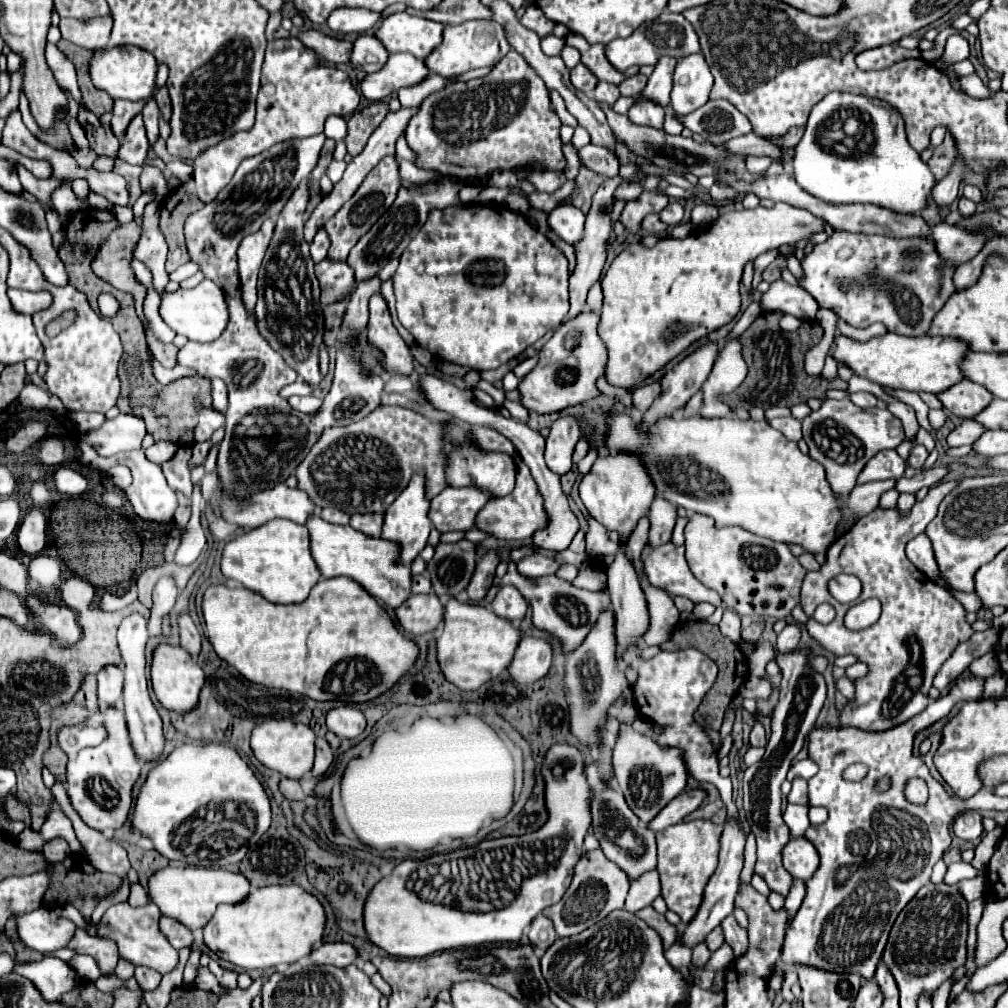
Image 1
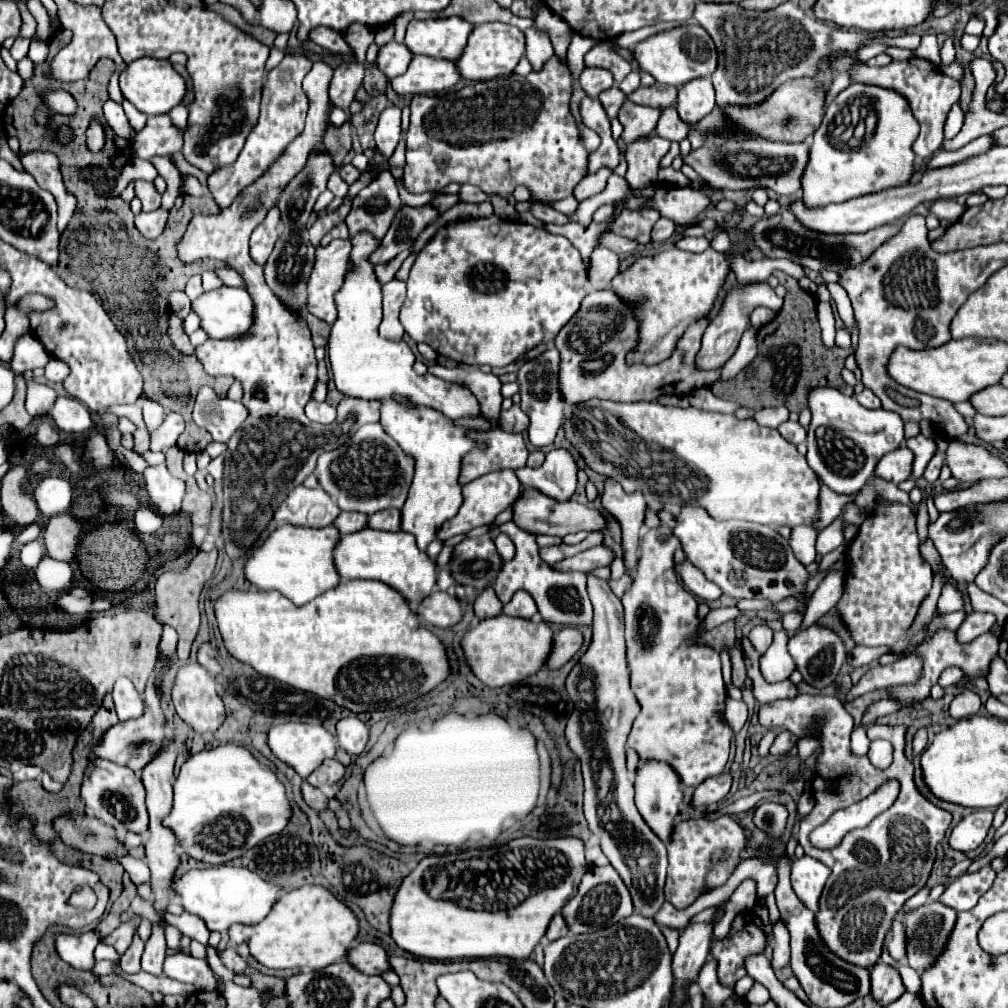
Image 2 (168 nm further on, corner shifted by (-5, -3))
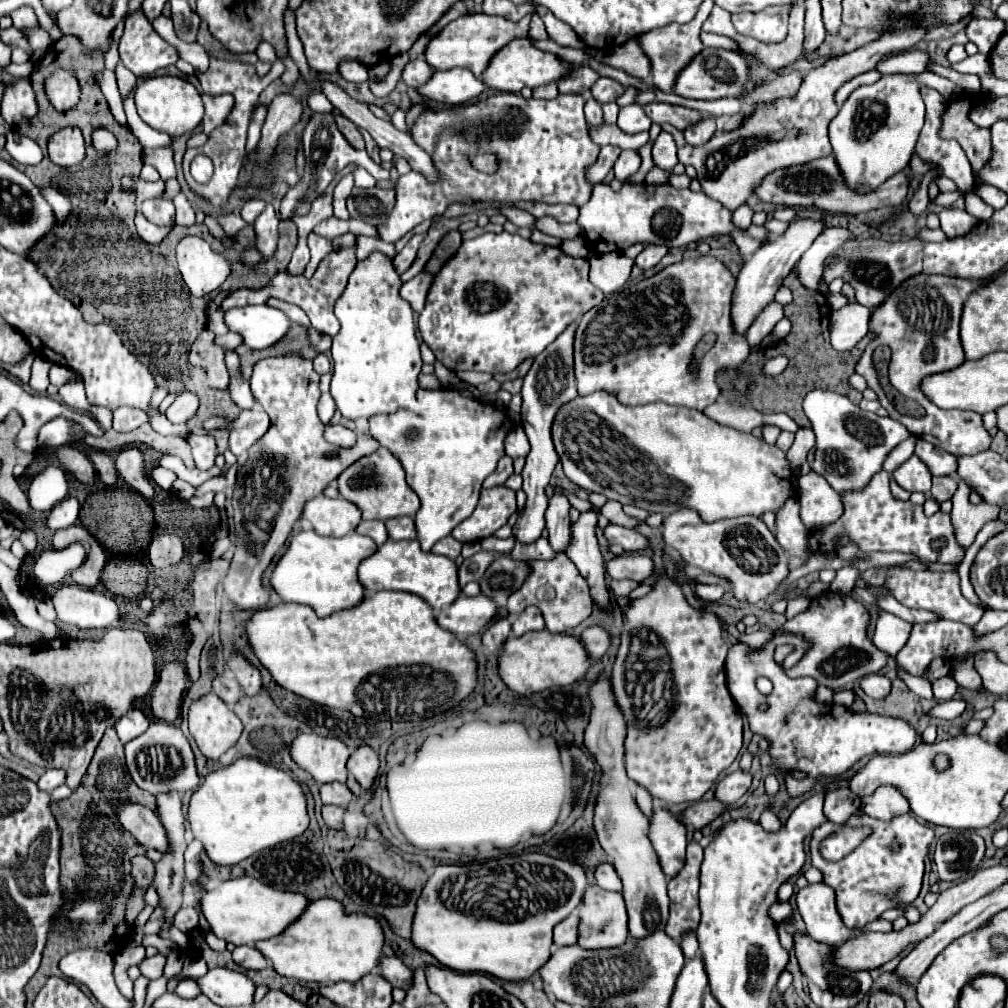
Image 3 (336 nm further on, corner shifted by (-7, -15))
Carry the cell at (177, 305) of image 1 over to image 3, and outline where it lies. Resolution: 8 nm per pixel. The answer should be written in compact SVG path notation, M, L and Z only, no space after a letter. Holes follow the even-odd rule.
M243 306L231 308L223 316L229 332L243 338L249 348L267 348L275 344L289 328L289 320L281 310L269 306Z

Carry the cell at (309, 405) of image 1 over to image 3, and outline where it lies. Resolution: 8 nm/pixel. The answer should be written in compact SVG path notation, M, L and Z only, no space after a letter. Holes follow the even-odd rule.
M325 424L325 432L323 432L325 440L335 444L335 446L353 446L357 434L341 424Z

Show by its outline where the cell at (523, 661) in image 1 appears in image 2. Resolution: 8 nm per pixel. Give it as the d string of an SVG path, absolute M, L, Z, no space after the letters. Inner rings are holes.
M565 626L561 632L555 634L555 648L551 650L551 660L547 660L545 668L557 670L567 664L583 646L583 632L573 626Z

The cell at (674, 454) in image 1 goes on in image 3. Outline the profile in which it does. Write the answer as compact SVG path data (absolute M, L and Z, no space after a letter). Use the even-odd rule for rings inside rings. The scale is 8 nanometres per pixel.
M595 392L591 396L577 396L573 402L565 404L553 422L553 442L555 442L555 450L561 458L565 476L575 482L579 488L589 490L589 492L599 492L607 498L613 498L621 504L633 504L637 508L645 508L649 512L661 512L663 516L669 516L681 508L693 508L695 512L699 512L701 520L705 522L717 522L717 520L725 520L725 518L733 518L733 516L757 516L761 518L765 512L773 512L777 514L781 510L781 506L785 504L787 498L793 498L793 494L799 488L799 478L797 474L791 470L791 464L787 460L787 452L783 452L781 448L777 448L777 444L767 444L763 438L755 438L753 434L745 434L739 432L735 428L729 426L721 426L715 420L707 418L703 412L699 410L691 410L691 408L681 408L681 406L669 406L663 402L653 402L649 406L621 406L617 404L615 396L609 396L607 392Z

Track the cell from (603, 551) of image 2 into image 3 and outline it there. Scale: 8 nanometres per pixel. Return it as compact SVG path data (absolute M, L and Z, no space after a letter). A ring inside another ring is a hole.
M623 554L607 560L605 568L613 580L629 578L635 582L643 582L645 578L651 576L653 562L649 556L643 556L643 554Z

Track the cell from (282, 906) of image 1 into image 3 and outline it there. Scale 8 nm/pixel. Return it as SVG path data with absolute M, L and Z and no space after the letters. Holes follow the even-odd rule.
M333 898L309 902L301 920L295 920L281 936L253 944L285 978L305 982L355 982L377 966L383 946L383 930L379 922L365 914L347 914L343 904Z

